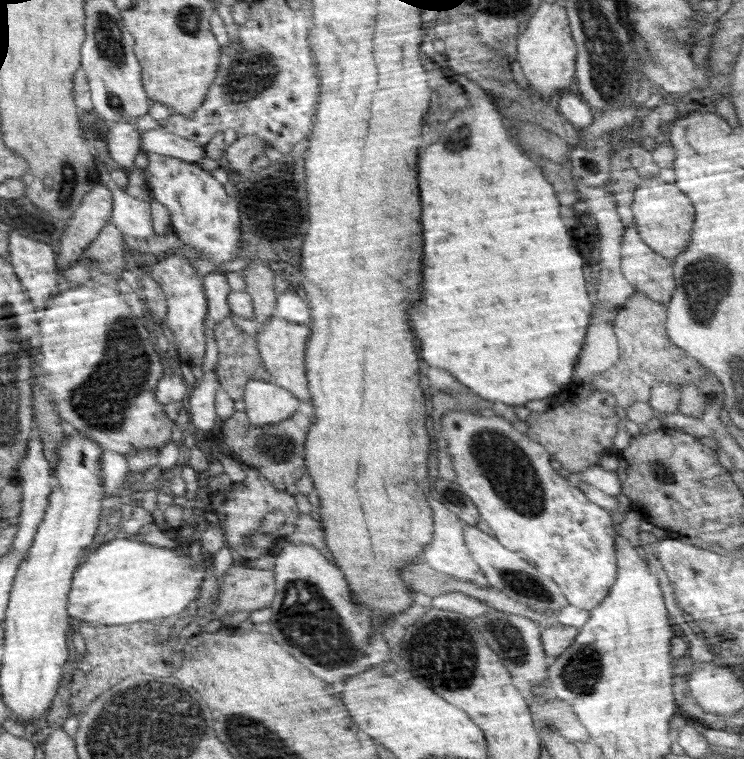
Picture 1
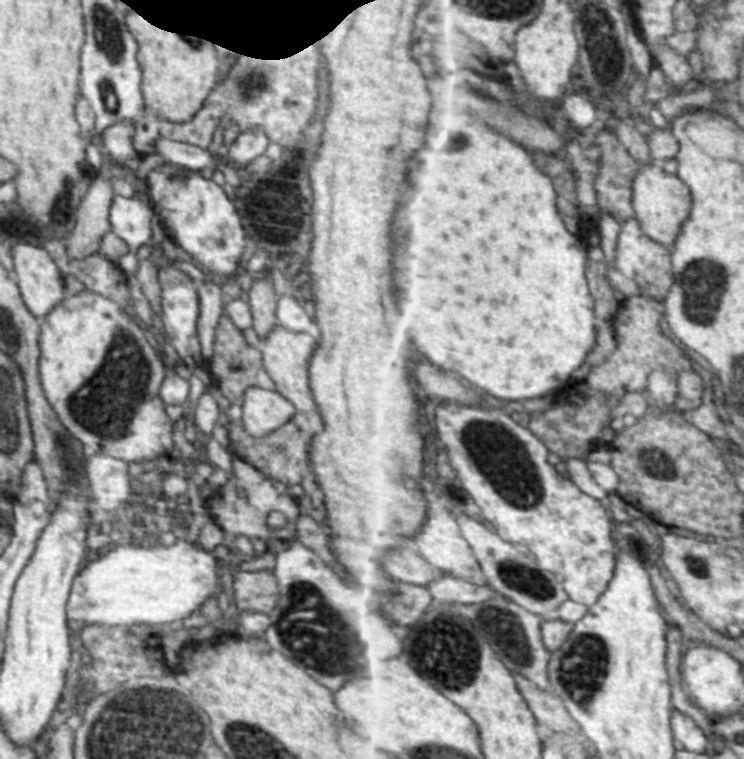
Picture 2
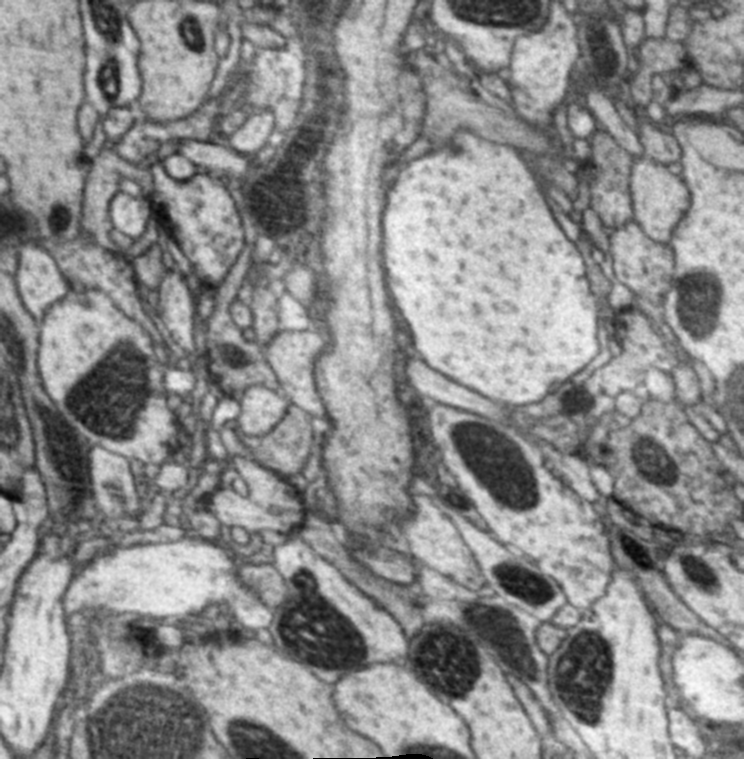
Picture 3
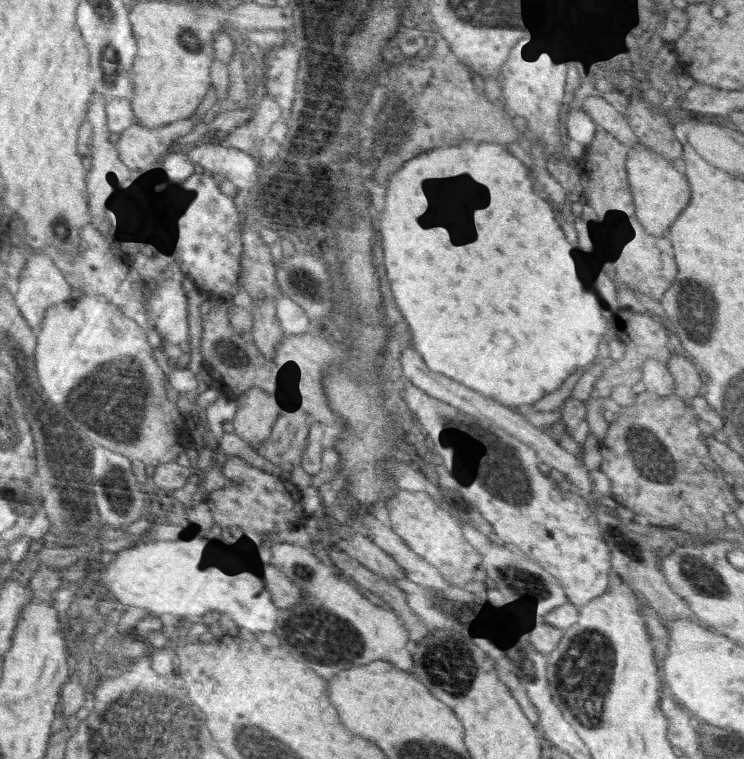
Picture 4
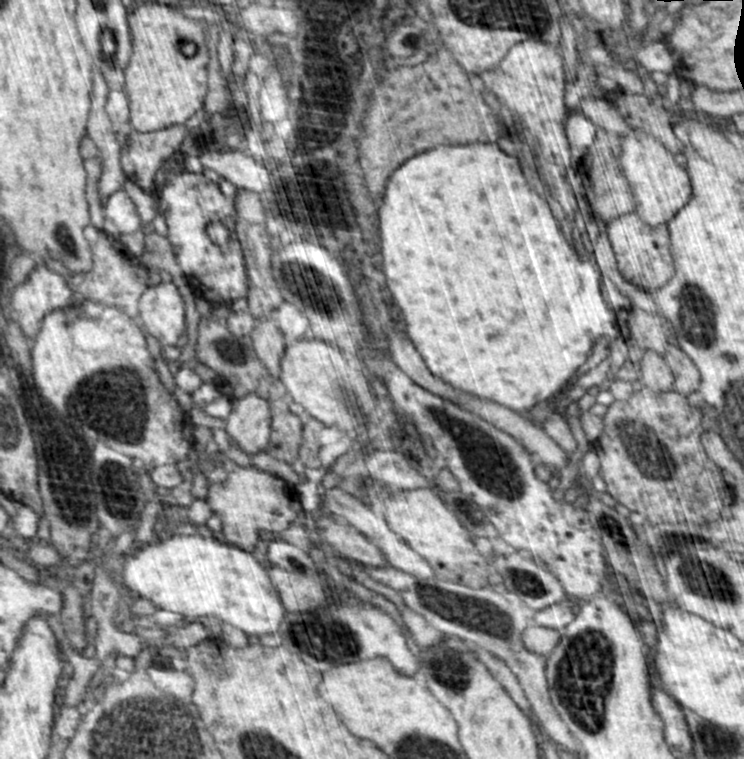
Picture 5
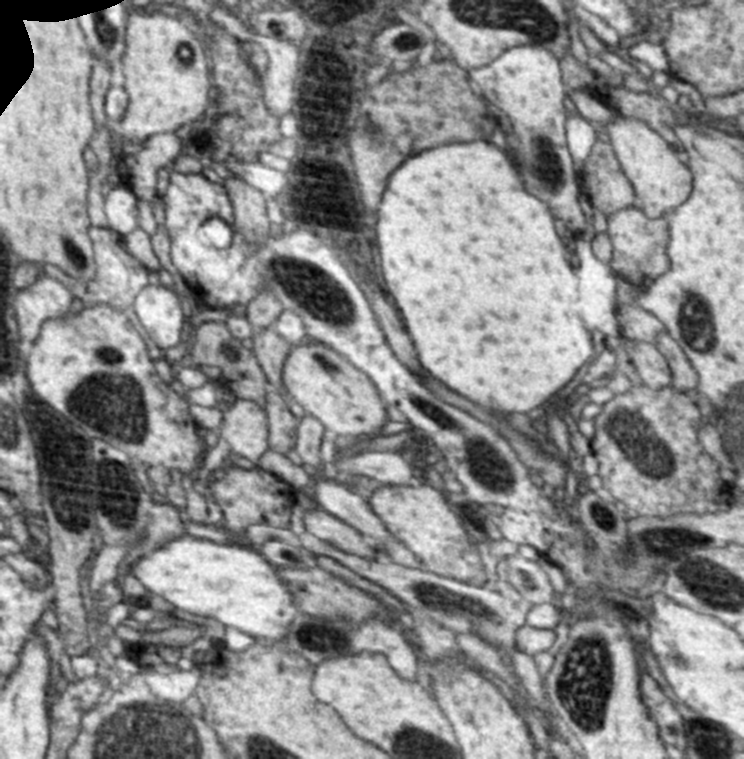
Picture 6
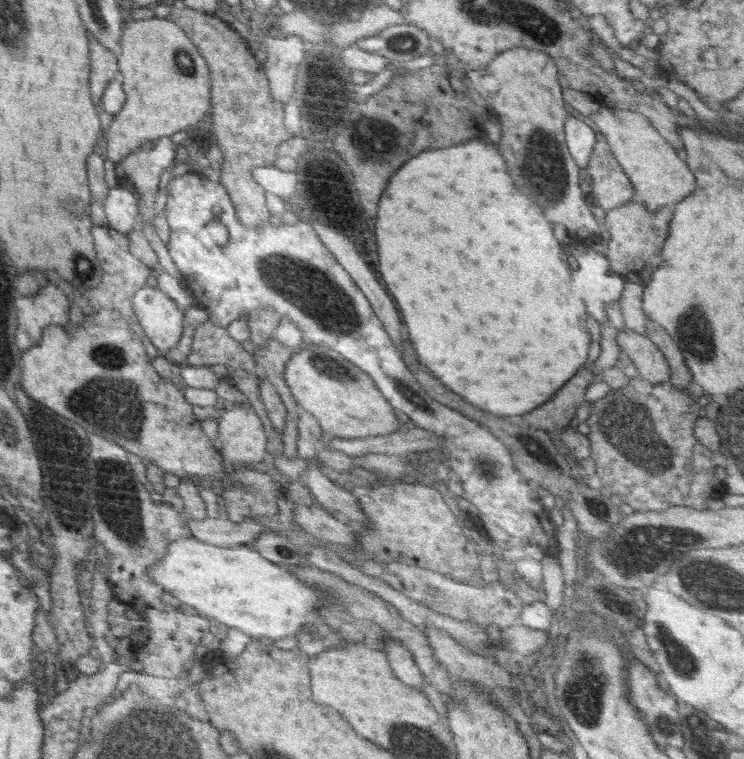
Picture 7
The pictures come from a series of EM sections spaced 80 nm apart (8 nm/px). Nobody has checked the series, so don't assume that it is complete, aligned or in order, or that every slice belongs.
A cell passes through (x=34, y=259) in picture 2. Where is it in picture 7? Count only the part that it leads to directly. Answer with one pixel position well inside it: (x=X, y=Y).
(x=49, y=307)

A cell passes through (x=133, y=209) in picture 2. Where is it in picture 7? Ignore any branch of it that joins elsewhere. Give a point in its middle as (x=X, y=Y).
(x=122, y=208)

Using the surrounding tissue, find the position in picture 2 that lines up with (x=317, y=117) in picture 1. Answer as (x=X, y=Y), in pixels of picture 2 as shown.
(x=317, y=122)

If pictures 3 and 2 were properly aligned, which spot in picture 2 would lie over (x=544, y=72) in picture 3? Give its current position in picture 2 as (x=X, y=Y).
(x=544, y=67)

